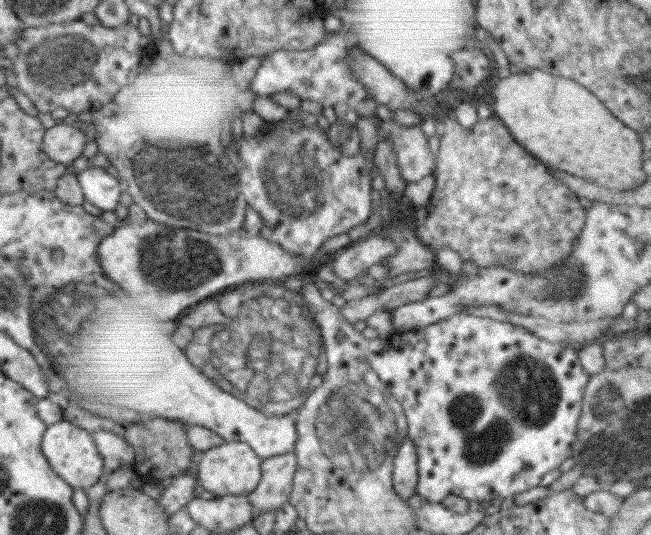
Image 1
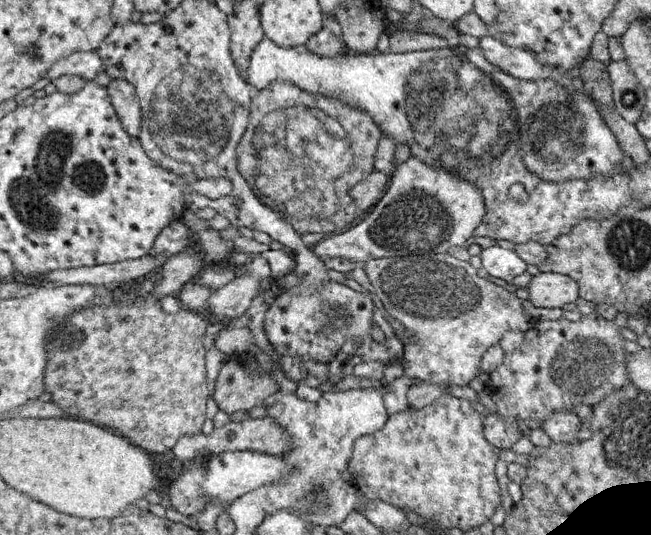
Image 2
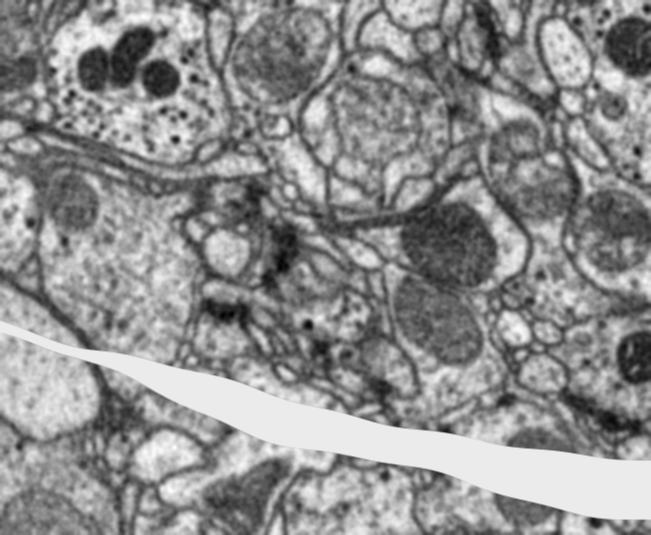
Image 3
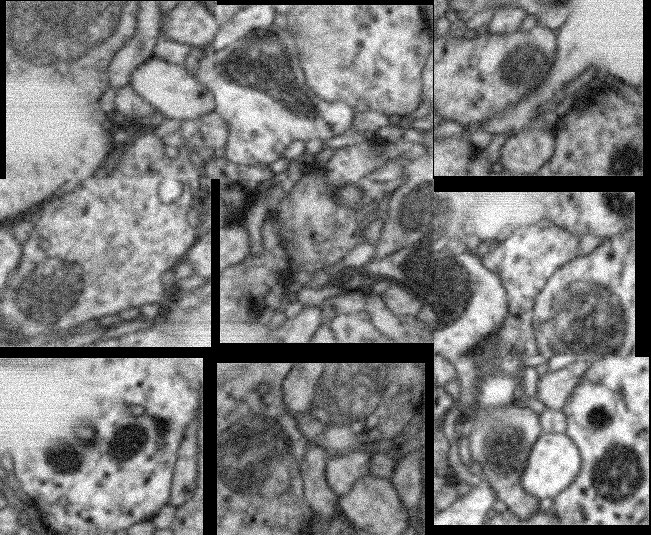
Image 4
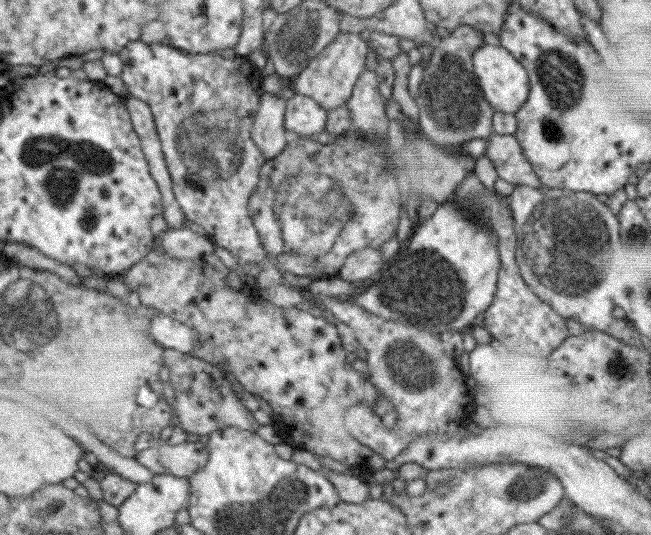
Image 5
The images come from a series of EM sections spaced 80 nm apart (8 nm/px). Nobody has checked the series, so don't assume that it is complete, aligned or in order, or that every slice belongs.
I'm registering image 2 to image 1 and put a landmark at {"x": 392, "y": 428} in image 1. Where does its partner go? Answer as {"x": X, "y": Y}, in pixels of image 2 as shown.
{"x": 157, "y": 131}

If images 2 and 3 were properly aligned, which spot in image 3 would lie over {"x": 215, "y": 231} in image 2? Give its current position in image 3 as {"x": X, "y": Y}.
{"x": 251, "y": 172}

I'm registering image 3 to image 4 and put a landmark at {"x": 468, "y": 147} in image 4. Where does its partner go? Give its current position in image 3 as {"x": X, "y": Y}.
{"x": 478, "y": 385}

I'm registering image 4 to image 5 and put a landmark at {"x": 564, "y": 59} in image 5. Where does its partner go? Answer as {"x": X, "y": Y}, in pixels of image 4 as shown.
{"x": 622, "y": 487}

